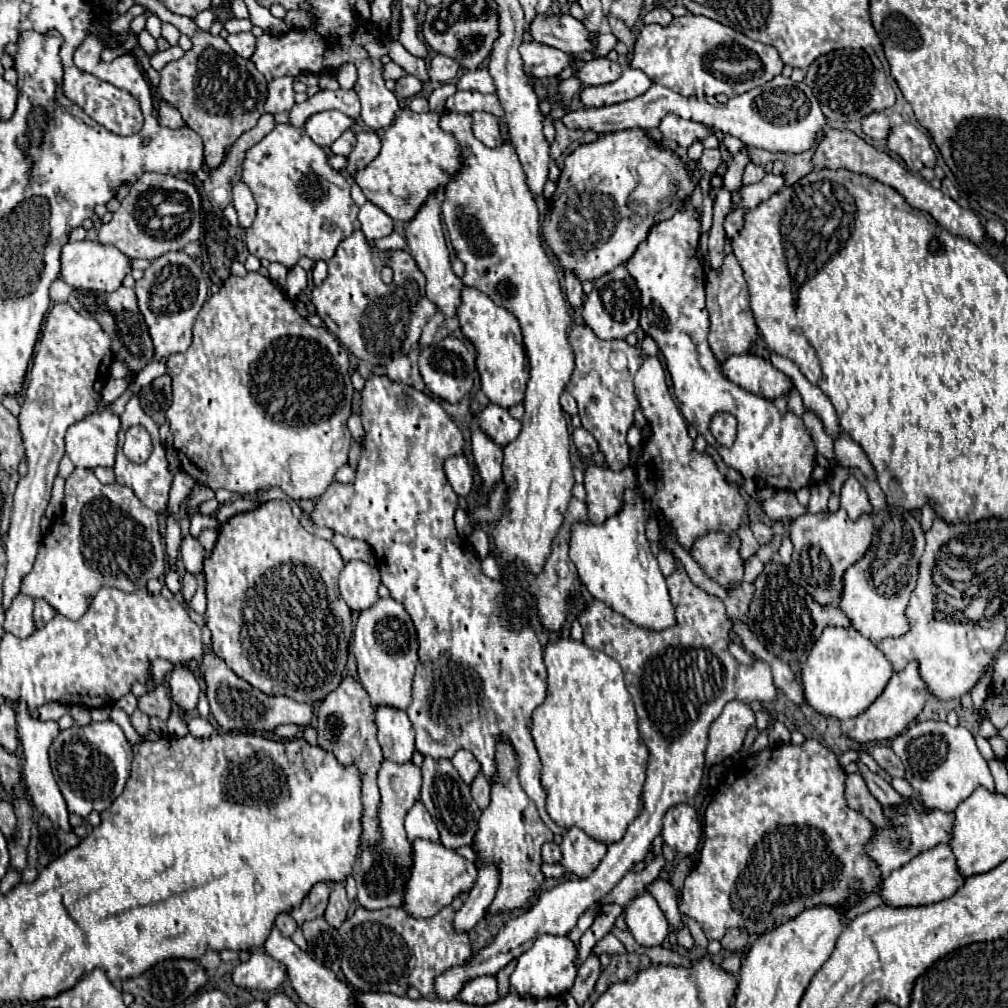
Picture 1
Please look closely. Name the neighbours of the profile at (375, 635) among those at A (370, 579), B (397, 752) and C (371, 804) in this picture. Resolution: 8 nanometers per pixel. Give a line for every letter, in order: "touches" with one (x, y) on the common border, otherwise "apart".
A: touches (369, 606)
B: touches (392, 706)
C: touches (365, 691)

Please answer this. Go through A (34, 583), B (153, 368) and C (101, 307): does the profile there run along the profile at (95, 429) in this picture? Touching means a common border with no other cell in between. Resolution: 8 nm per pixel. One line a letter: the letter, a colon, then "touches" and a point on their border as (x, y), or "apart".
A: touches (83, 467)
B: touches (114, 411)
C: touches (105, 400)

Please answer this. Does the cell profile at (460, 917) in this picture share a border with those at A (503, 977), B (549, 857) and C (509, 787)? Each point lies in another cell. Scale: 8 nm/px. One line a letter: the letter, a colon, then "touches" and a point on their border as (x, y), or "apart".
A: apart
B: apart
C: touches (498, 883)

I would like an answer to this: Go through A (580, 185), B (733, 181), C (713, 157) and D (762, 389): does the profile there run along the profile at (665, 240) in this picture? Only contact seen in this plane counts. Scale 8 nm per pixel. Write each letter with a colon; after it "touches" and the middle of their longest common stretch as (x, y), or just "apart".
A: touches (653, 225)
B: apart
C: apart
D: touches (743, 387)

